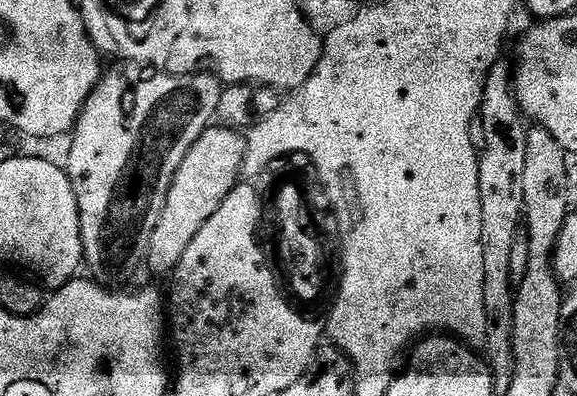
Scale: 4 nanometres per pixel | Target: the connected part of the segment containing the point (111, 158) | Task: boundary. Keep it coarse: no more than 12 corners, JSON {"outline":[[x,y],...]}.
{"outline":[[116,63],[70,132],[91,278],[116,289],[182,157],[214,75]]}

